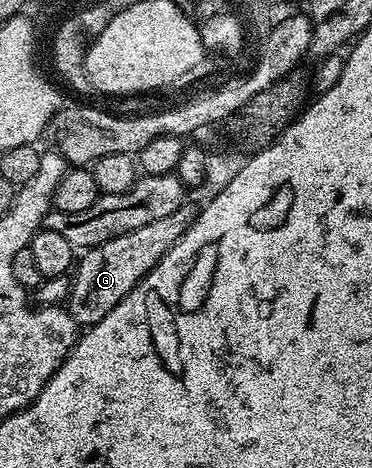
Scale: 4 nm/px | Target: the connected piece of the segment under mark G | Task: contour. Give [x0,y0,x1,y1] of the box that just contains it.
[65,203,197,327]

